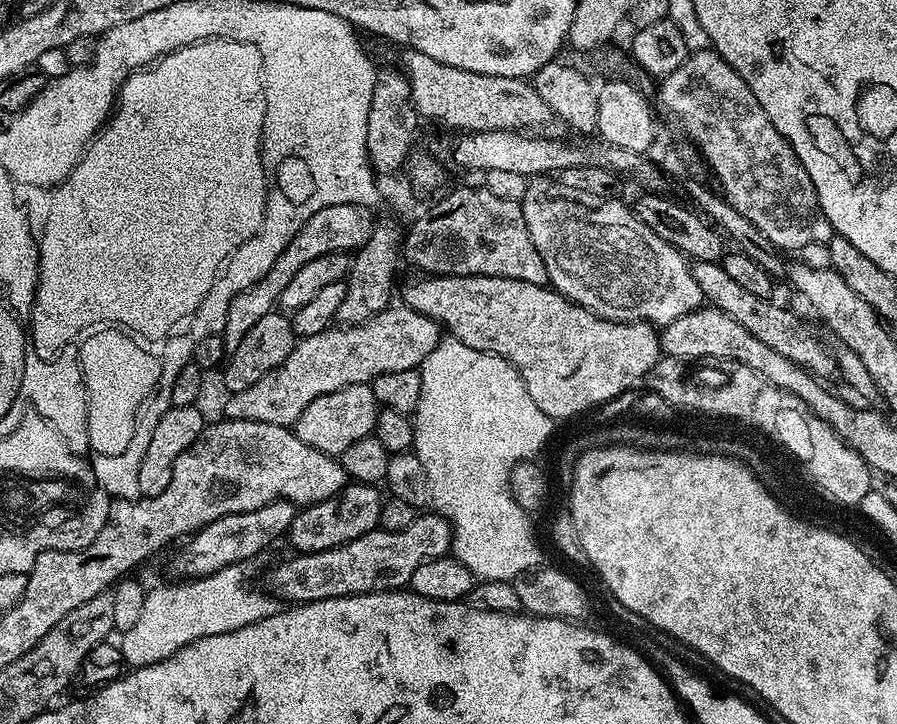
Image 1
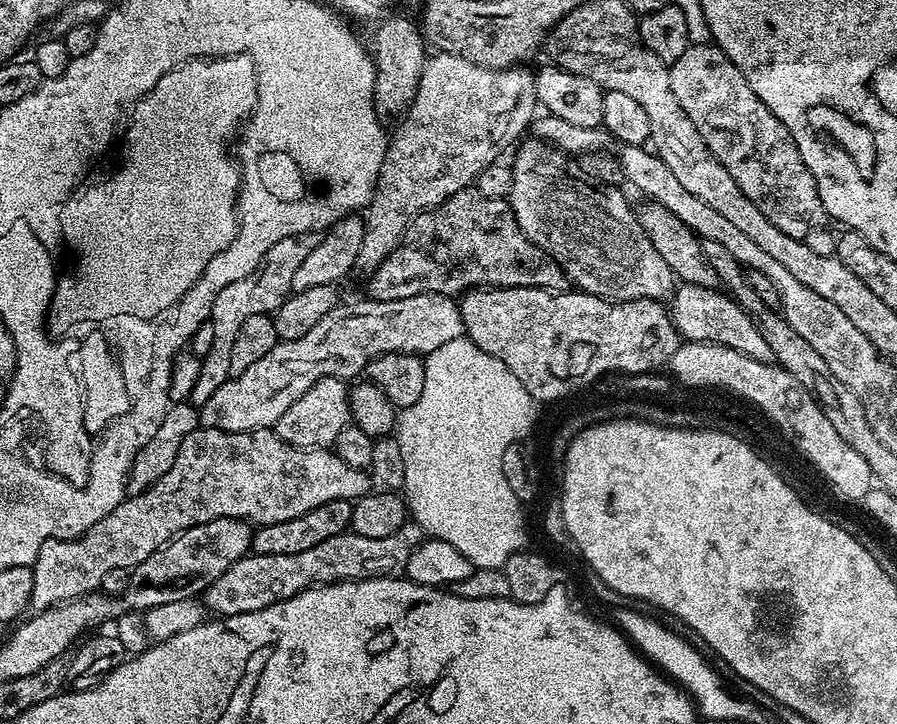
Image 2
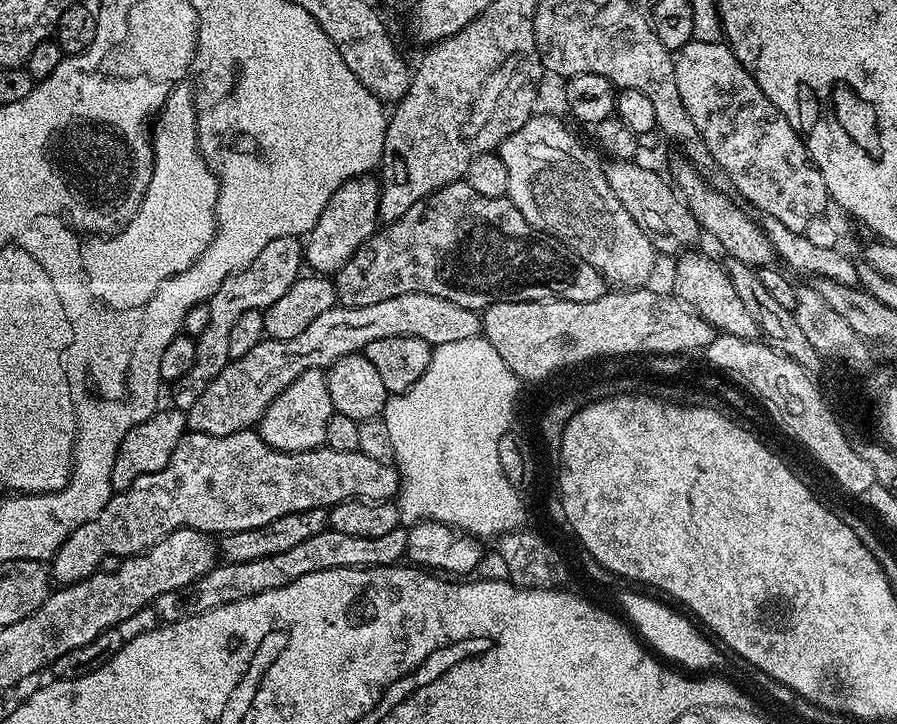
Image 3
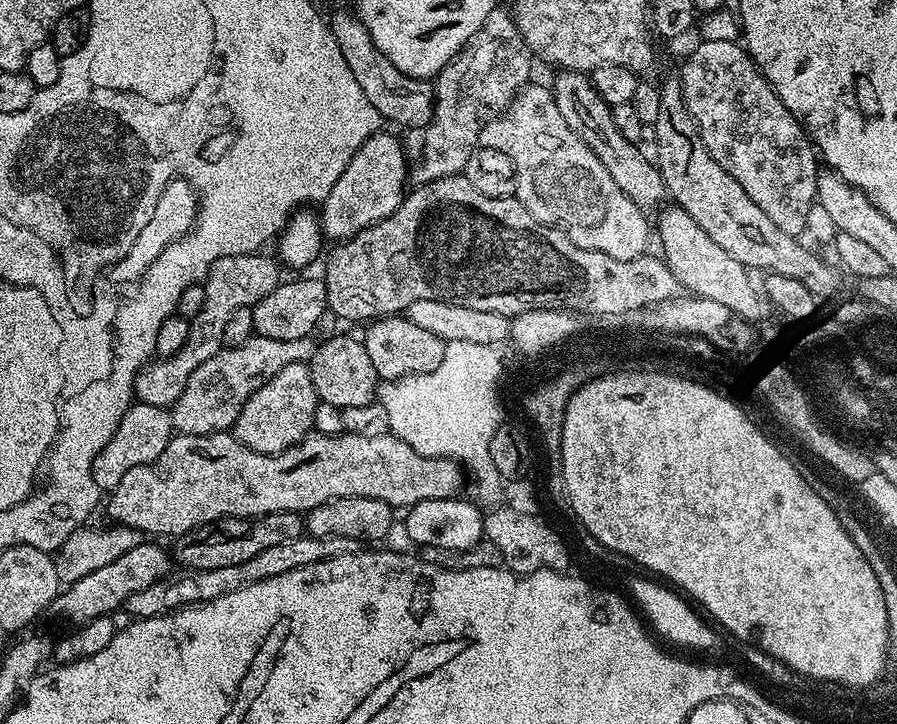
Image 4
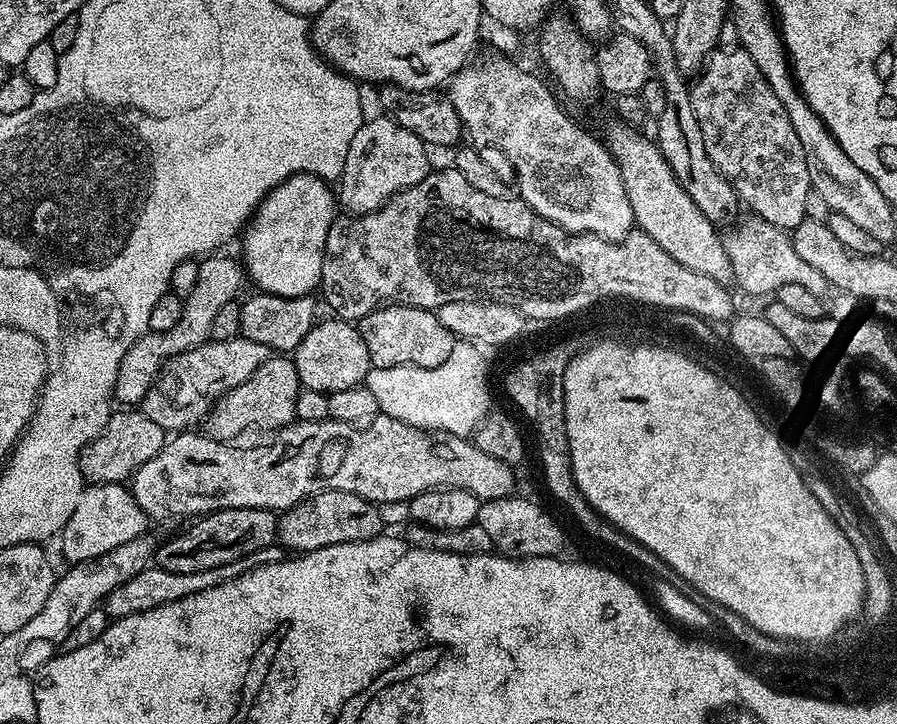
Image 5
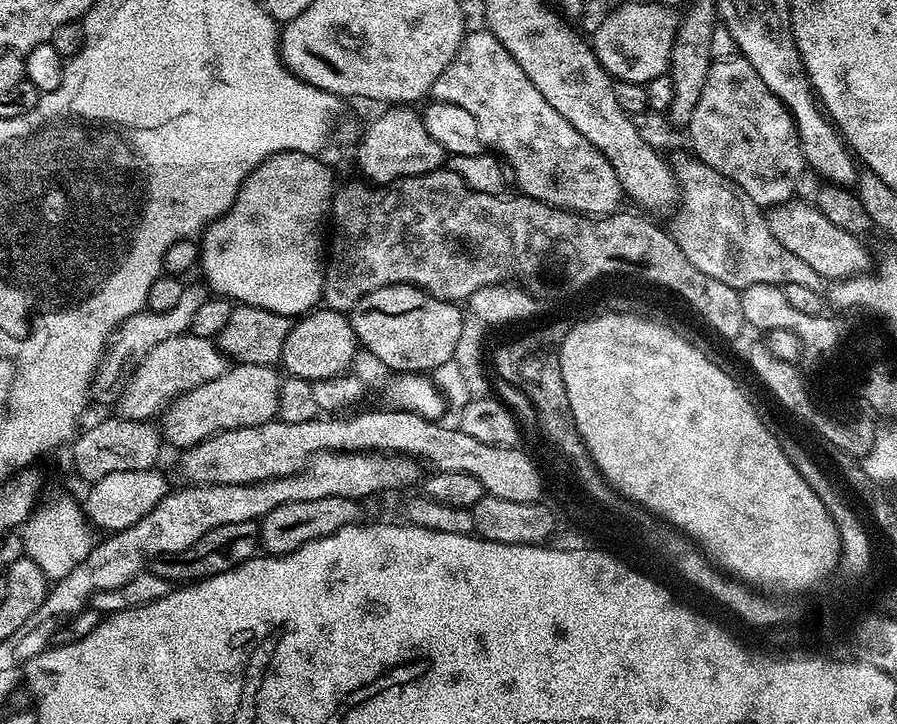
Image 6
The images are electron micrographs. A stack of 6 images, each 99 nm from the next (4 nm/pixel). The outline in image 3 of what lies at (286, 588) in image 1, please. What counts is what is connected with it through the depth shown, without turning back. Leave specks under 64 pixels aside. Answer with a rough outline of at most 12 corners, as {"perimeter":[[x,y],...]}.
{"perimeter":[[408,528],[325,530],[282,554],[217,563],[158,594],[163,623],[278,590],[318,570],[405,559]]}

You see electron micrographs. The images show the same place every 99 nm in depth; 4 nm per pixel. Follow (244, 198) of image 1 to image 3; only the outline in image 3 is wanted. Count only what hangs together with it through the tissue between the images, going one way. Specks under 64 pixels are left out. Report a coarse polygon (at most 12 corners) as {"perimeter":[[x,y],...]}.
{"perimeter":[[194,92],[154,120],[150,184],[114,238],[88,245],[93,288],[147,299],[216,236],[220,183]]}

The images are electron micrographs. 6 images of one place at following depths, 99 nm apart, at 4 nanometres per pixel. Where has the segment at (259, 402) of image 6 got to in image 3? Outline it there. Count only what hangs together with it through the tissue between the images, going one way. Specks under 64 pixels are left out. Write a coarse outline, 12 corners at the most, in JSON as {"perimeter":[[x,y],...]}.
{"perimeter":[[325,369],[303,372],[260,418],[279,452],[324,444],[332,413]]}

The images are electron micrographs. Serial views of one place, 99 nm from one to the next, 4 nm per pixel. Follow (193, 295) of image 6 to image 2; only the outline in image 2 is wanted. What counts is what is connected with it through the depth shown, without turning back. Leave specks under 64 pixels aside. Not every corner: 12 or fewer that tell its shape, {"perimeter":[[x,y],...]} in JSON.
{"perimeter":[[317,233],[290,234],[254,274],[214,298],[214,346],[190,397],[199,406],[228,380],[230,354],[250,314],[272,314]]}

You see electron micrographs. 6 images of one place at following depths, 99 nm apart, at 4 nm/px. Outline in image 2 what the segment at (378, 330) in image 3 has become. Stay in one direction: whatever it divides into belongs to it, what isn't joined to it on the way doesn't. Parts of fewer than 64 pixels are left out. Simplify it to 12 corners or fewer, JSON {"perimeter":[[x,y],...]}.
{"perimeter":[[451,296],[337,304],[199,405],[272,428],[318,382],[464,336]]}

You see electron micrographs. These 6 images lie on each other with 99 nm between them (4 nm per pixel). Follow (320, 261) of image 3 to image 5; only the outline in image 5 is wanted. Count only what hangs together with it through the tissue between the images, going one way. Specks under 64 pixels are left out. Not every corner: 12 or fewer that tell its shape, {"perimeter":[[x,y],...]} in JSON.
{"perimeter":[[391,116],[346,150],[338,204],[378,210],[430,171],[429,145]]}

